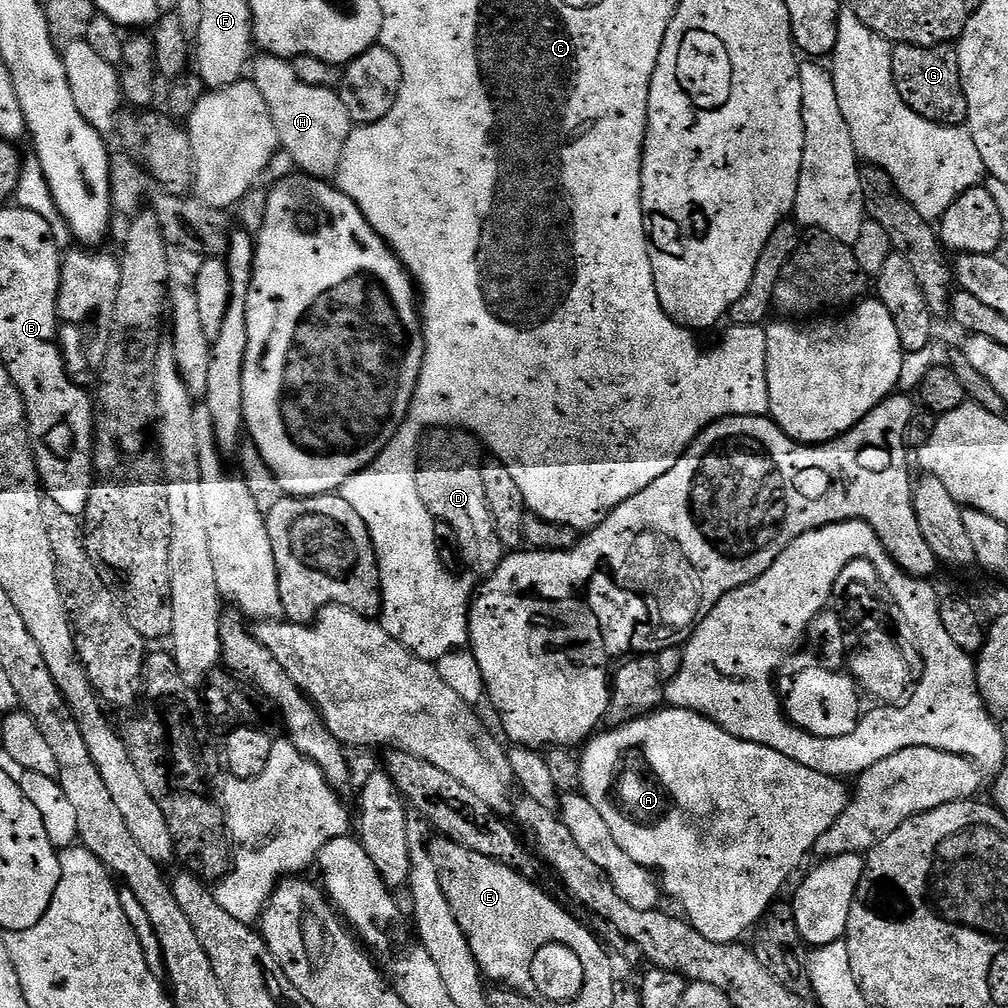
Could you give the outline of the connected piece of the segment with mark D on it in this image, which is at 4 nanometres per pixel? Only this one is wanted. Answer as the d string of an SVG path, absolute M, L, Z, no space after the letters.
M455 426L435 429L429 436L432 437L429 440L427 437L426 444L436 448L436 456L432 452L425 456L423 453L422 466L416 469L418 494L431 516L446 522L454 530L454 534L458 534L461 561L465 565L469 564L477 577L492 576L503 562L506 549L498 538L492 515L486 506L486 490L482 490L480 469L482 455L480 456L478 441L471 432Z

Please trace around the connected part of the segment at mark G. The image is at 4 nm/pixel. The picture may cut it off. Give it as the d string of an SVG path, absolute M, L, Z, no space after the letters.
M897 43L892 49L892 80L896 83L896 89L904 103L909 104L919 116L949 126L960 126L967 121L968 103L966 102L966 94L962 90L962 78L960 77L958 54L955 47L923 48L917 44Z

